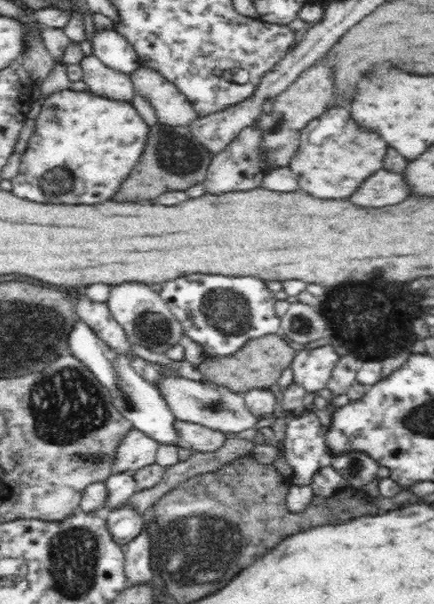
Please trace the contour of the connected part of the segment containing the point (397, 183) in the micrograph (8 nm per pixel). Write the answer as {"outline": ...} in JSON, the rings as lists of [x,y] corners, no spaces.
{"outline":[[[378,170],[372,174],[350,202],[358,202],[358,206],[390,206],[398,204],[408,196],[408,188],[404,184],[402,174],[394,174],[388,170]]]}

